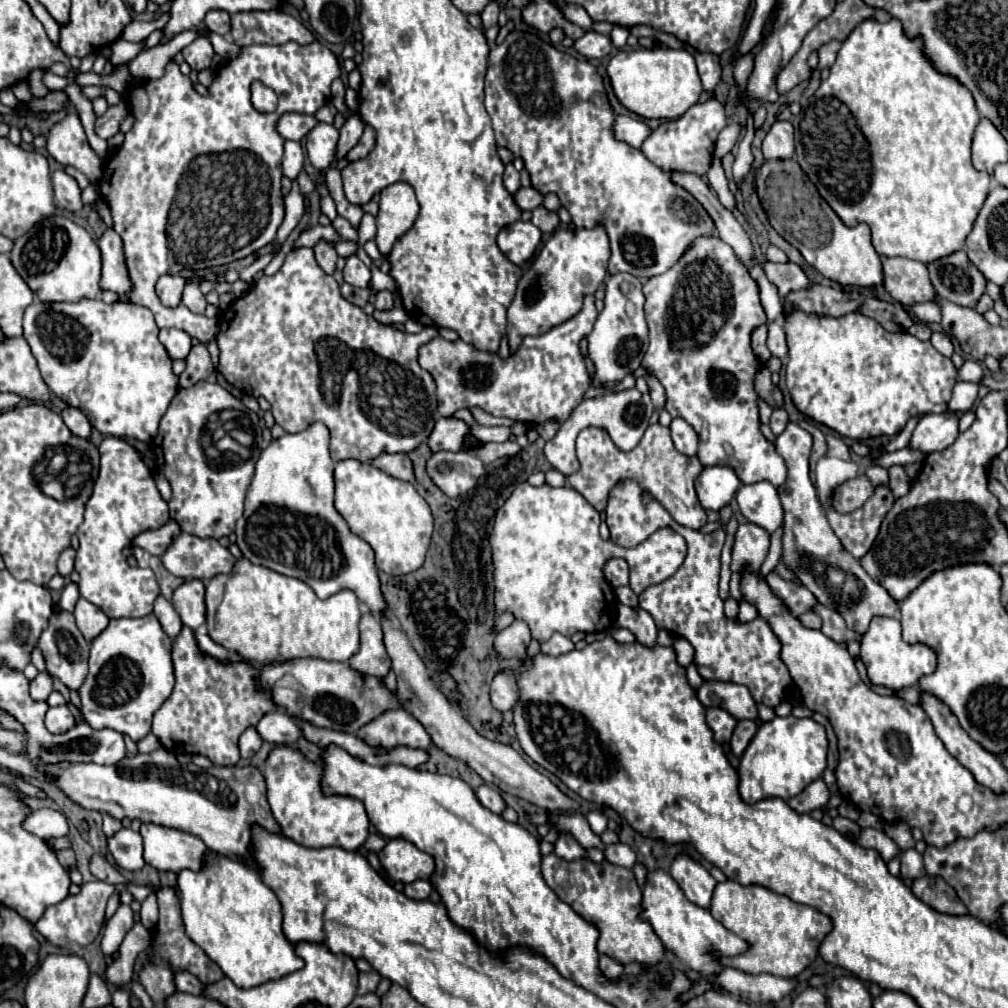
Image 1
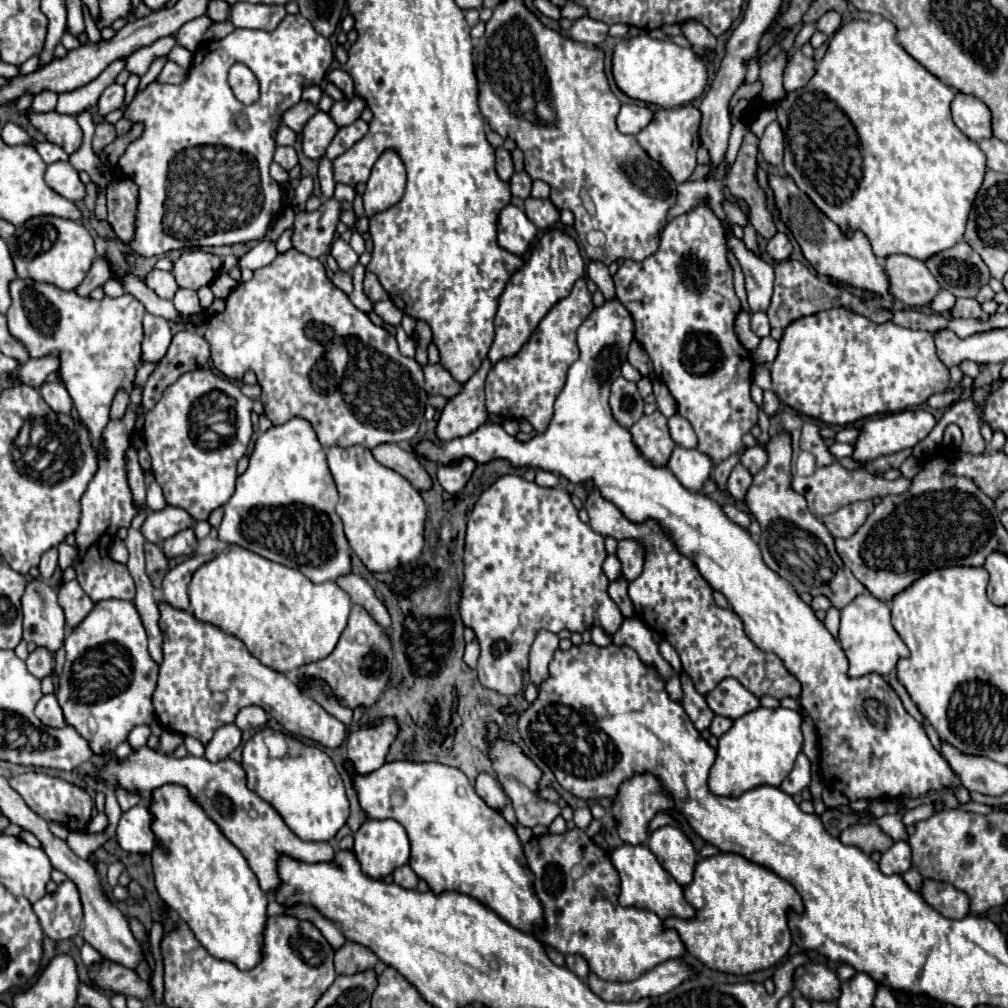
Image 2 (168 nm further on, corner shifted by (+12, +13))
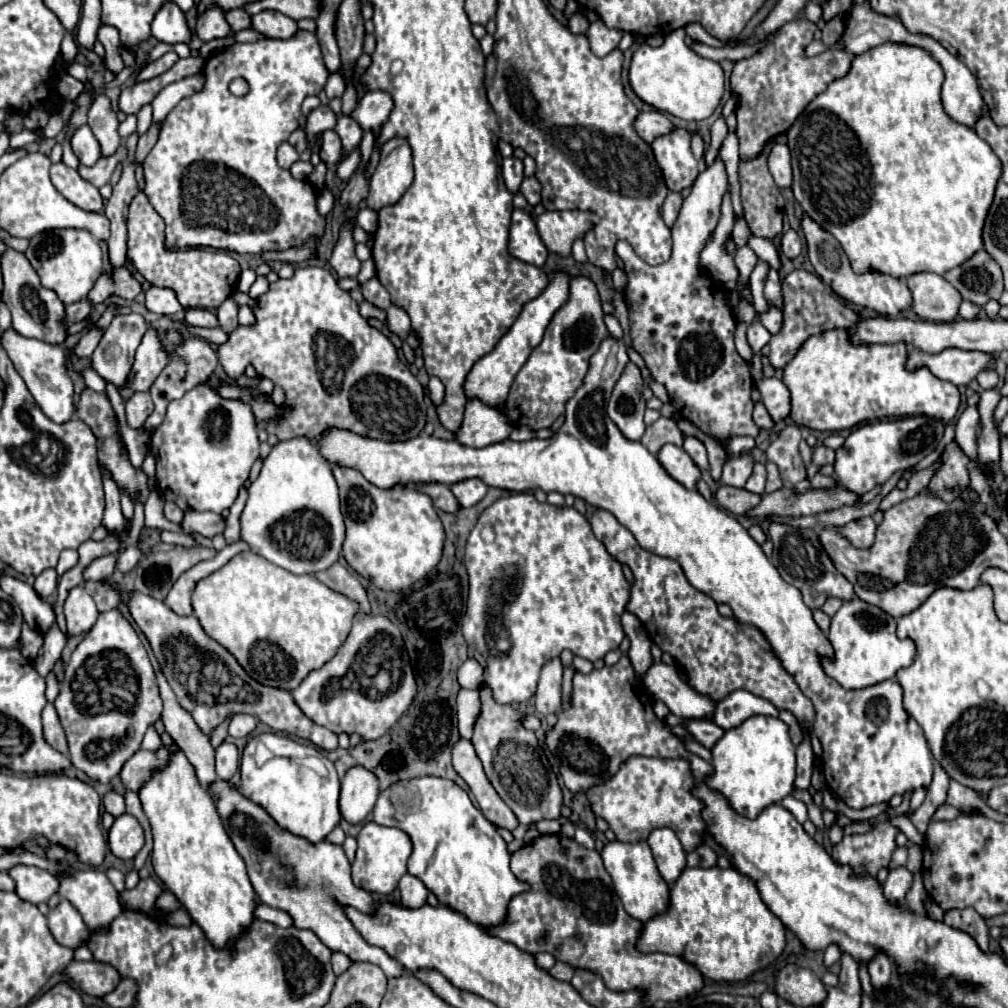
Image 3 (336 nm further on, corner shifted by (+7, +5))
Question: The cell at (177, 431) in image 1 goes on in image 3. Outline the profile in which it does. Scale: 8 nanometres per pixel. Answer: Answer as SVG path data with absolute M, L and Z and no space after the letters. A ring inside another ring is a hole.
M206 384L172 400L164 422L152 432L150 440L162 498L178 504L182 510L210 510L220 514L230 508L258 458L260 442L256 432L258 424L248 404L224 400Z

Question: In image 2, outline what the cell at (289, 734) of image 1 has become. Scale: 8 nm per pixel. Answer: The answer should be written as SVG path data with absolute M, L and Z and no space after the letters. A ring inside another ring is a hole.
M247 706L243 708L237 718L235 718L235 724L241 728L241 730L253 730L253 728L263 728L269 720L269 714L263 710L263 708L257 708L257 706Z

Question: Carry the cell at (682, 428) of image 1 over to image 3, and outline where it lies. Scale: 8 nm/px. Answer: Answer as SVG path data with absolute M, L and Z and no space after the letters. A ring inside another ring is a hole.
M688 436L684 440L684 450L688 452L688 456L694 460L694 464L700 468L700 470L706 470L708 468L708 454L706 454L706 448L704 444L694 438L694 436Z

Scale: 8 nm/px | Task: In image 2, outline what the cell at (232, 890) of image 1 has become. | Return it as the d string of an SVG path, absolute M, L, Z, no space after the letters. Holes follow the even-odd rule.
M167 784L153 792L153 804L149 810L155 814L153 832L161 846L165 846L169 852L165 854L161 846L157 846L151 852L153 872L155 872L155 886L161 896L161 900L177 912L177 916L189 926L189 930L195 934L195 938L201 942L201 946L215 958L227 960L235 964L239 970L251 970L255 968L261 958L261 944L265 934L265 920L267 920L267 896L261 890L257 878L253 876L247 860L243 854L221 834L217 824L207 818L207 814L201 810L199 804L195 804L187 790L183 786Z

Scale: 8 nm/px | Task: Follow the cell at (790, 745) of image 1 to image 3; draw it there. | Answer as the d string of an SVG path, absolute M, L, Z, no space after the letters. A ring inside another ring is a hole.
M752 716L750 720L744 720L738 728L730 728L730 730L726 730L724 736L718 740L718 744L714 744L714 748L712 748L712 768L714 768L714 772L706 778L706 786L712 788L712 790L722 792L722 794L730 800L730 806L732 806L738 814L742 814L742 816L746 816L746 818L754 818L754 816L758 816L764 808L768 808L770 804L778 804L782 798L786 798L786 796L792 792L792 788L794 788L794 776L796 776L796 752L794 752L794 750L796 750L796 746L792 744L792 740L790 740L790 736L788 736L788 726L786 726L780 718Z

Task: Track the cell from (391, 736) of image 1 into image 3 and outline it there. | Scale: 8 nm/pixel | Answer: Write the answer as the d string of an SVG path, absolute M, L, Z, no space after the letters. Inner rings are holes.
M362 766L350 768L340 786L340 814L350 824L360 824L378 798L378 778Z

